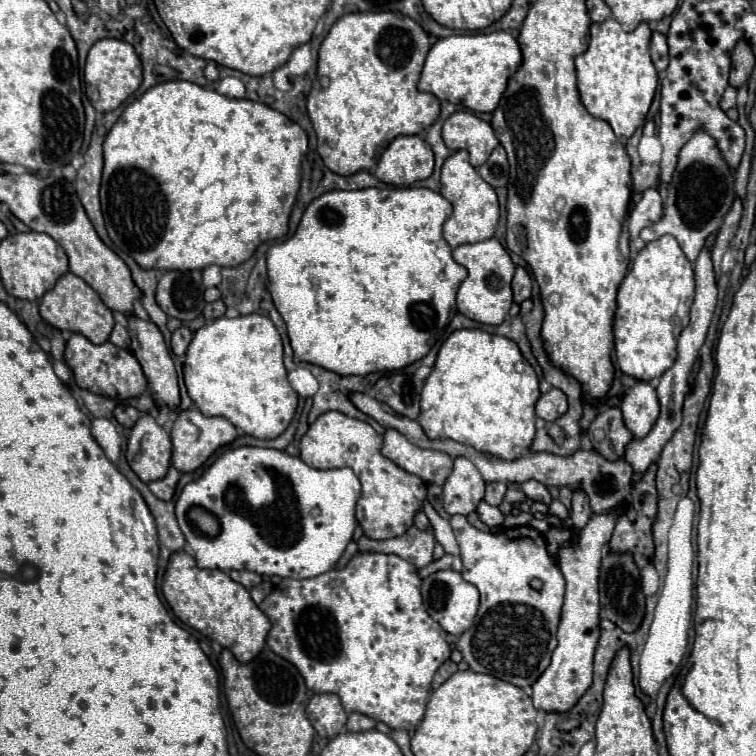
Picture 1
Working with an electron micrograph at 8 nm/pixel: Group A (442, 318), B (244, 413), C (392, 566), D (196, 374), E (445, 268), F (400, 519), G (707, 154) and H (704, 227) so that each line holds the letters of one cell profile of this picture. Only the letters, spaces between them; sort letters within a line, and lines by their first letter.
A E
B D
C
F
G H

